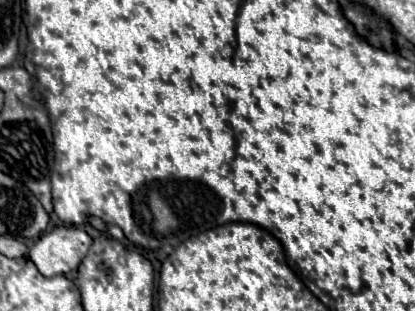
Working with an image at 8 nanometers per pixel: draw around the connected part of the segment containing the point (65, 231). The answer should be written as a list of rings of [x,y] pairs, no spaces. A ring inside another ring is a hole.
[[[58,226],[30,248],[30,260],[46,278],[68,274],[78,270],[90,246],[92,238],[86,230],[76,226]]]

